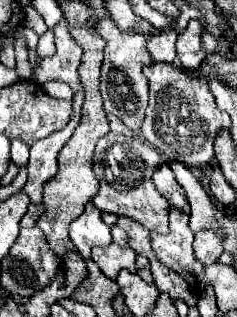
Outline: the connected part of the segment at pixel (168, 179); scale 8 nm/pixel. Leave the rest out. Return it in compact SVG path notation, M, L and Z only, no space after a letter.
M162 165L162 167L152 175L152 181L154 181L158 193L168 199L170 207L174 207L174 209L178 209L178 211L184 211L184 213L190 211L188 201L186 201L186 195L184 195L184 191L182 191L182 187L176 183L174 173L170 171L168 165Z

